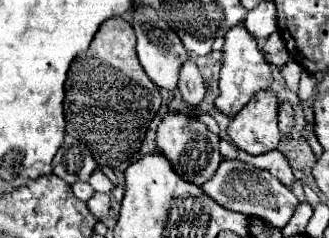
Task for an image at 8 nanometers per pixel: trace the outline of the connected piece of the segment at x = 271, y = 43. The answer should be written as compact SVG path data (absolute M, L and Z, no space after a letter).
M273 32L273 34L267 38L265 46L263 46L263 54L265 54L265 56L275 54L275 52L279 52L281 48L283 48L283 38L281 38L279 32Z

